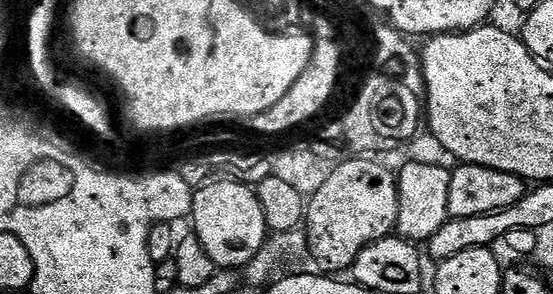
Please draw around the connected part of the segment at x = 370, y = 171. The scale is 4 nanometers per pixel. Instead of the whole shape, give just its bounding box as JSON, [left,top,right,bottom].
[306,155,400,271]

